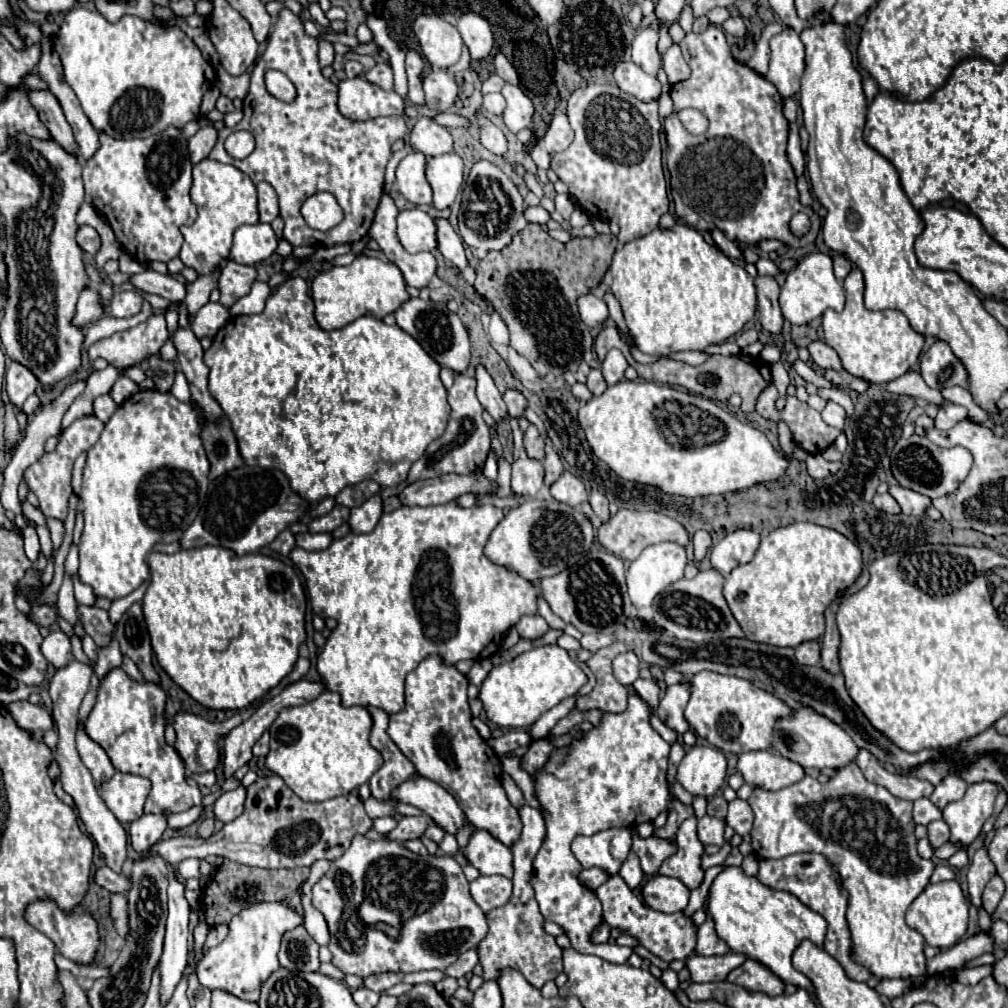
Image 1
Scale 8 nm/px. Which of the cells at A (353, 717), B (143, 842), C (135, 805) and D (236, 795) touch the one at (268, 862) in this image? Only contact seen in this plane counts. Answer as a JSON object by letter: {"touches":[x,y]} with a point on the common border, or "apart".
{"A":{"touches":[305,800]},"B":{"touches":[151,846]},"C":"apart","D":{"touches":[242,811]}}

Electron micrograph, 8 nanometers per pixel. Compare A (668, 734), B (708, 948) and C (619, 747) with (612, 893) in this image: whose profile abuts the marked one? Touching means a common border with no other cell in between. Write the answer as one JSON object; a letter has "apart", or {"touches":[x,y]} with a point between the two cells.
{"A":"apart","B":{"touches":[695,940]},"C":{"touches":[601,904]}}

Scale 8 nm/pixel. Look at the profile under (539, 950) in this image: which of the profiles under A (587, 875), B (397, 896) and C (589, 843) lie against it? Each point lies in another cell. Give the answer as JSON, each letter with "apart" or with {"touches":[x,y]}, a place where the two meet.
{"A":"apart","B":{"touches":[486,931]},"C":"apart"}

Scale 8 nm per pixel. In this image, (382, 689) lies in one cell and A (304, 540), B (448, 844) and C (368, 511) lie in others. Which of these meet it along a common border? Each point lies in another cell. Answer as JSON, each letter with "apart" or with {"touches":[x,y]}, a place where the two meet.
{"A":{"touches":[315,550]},"B":"apart","C":{"touches":[371,530]}}

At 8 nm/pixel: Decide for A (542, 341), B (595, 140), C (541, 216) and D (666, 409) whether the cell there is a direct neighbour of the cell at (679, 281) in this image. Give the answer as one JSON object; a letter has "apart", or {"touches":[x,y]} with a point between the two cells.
{"A":{"touches":[611,260]},"B":{"touches":[638,238]},"C":"apart","D":"apart"}

